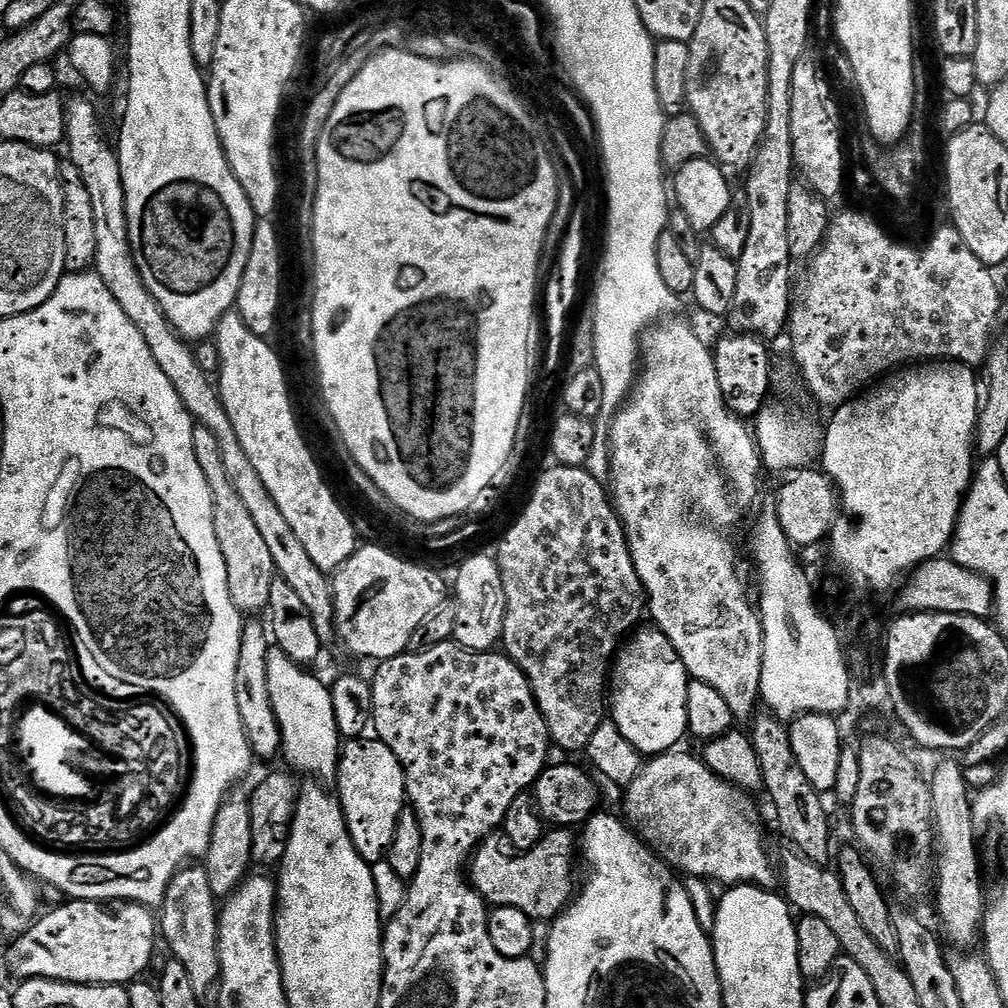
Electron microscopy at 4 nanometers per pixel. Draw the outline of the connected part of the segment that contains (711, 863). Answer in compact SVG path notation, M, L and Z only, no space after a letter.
M681 750L653 756L641 767L632 784L627 785L624 796L624 812L633 832L677 873L699 876L705 881L720 880L725 886L754 884L758 888L771 889L778 880L774 860L768 857L764 845L764 832L756 821L756 804L742 788L735 788L719 780L703 759L687 756Z

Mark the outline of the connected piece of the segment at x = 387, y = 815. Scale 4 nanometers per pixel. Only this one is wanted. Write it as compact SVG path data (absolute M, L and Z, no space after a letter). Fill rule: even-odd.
M375 738L347 741L340 749L336 792L340 797L348 833L358 854L371 865L385 859L394 842L398 818L406 810L404 771L398 758L394 758L394 750Z

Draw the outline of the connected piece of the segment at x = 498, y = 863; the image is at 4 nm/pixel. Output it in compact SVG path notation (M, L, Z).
M556 828L545 834L529 852L512 856L504 853L506 844L499 835L490 835L472 854L470 883L489 905L522 910L522 914L534 922L551 922L568 907L574 896L572 863L578 860L578 840L572 835L567 828Z

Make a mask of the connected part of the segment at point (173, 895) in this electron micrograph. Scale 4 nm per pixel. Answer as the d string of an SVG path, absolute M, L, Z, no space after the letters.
M185 866L174 874L158 912L158 928L162 933L163 943L165 940L172 951L171 959L186 966L186 975L190 977L197 996L207 997L207 992L211 993L217 987L220 978L220 917L218 898L210 890L210 878L206 878L203 866Z

